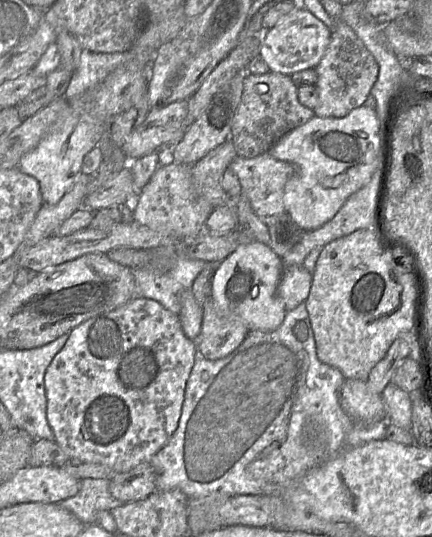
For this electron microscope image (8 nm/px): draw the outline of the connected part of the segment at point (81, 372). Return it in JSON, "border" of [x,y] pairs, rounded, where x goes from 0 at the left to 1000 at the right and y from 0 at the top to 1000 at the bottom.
{"border":[[[315,553],[255,581],[213,590],[169,611],[148,646],[127,661],[104,695],[109,739],[109,784],[125,806],[127,823],[167,857],[220,862],[278,883],[350,855],[387,827],[412,795],[426,749],[431,713],[451,674],[454,646],[426,620],[412,585],[405,585],[354,557]]]}

